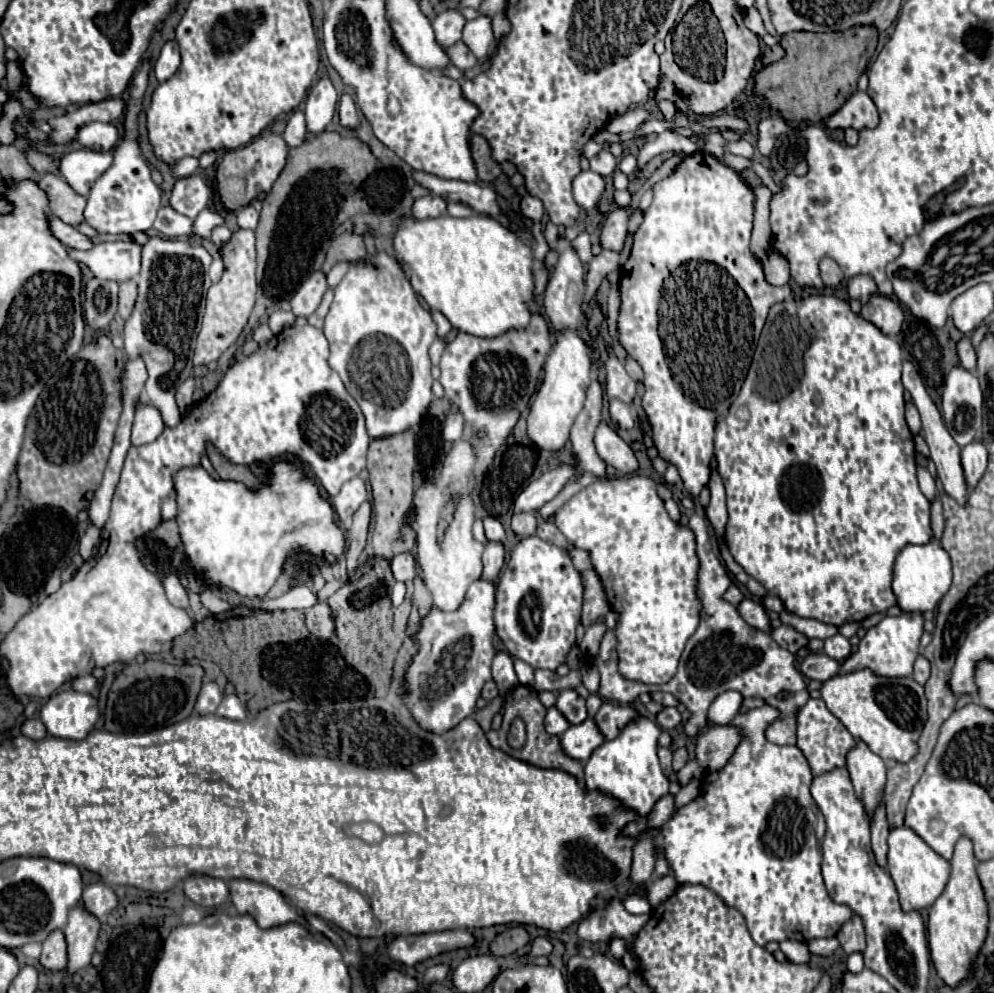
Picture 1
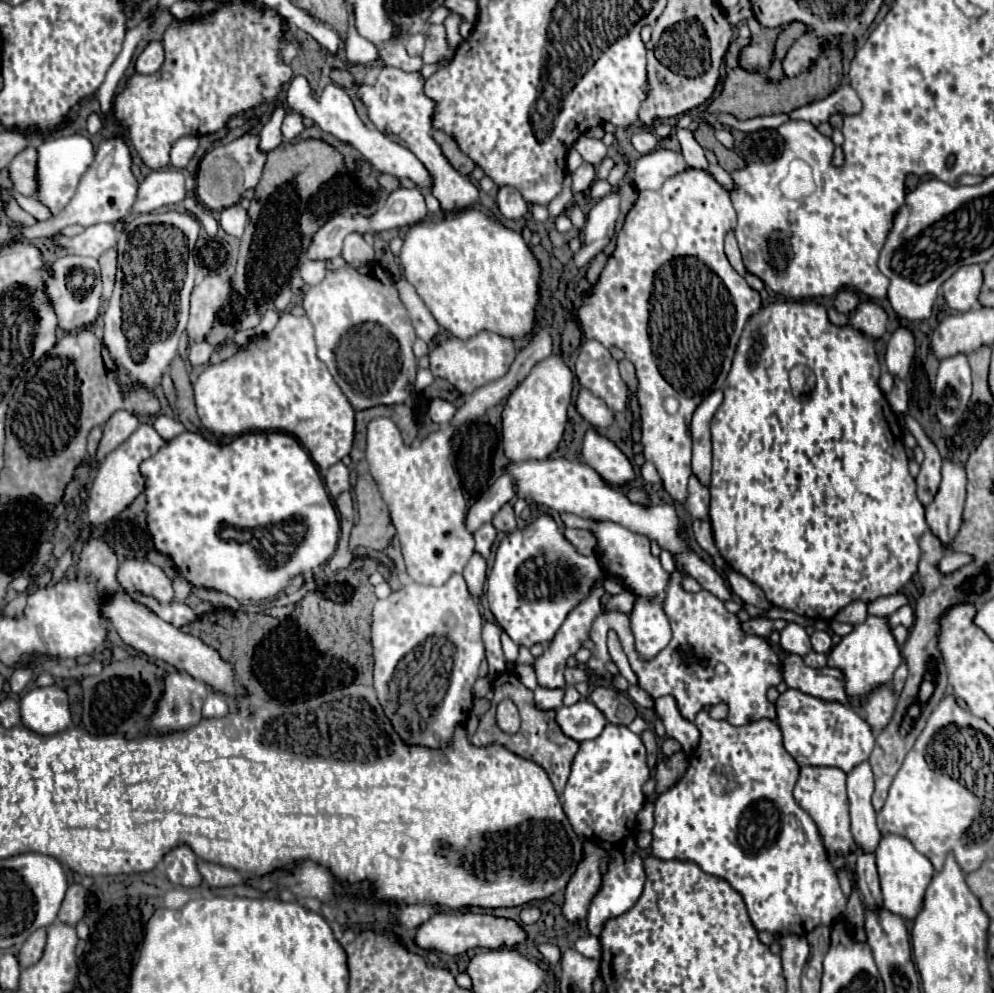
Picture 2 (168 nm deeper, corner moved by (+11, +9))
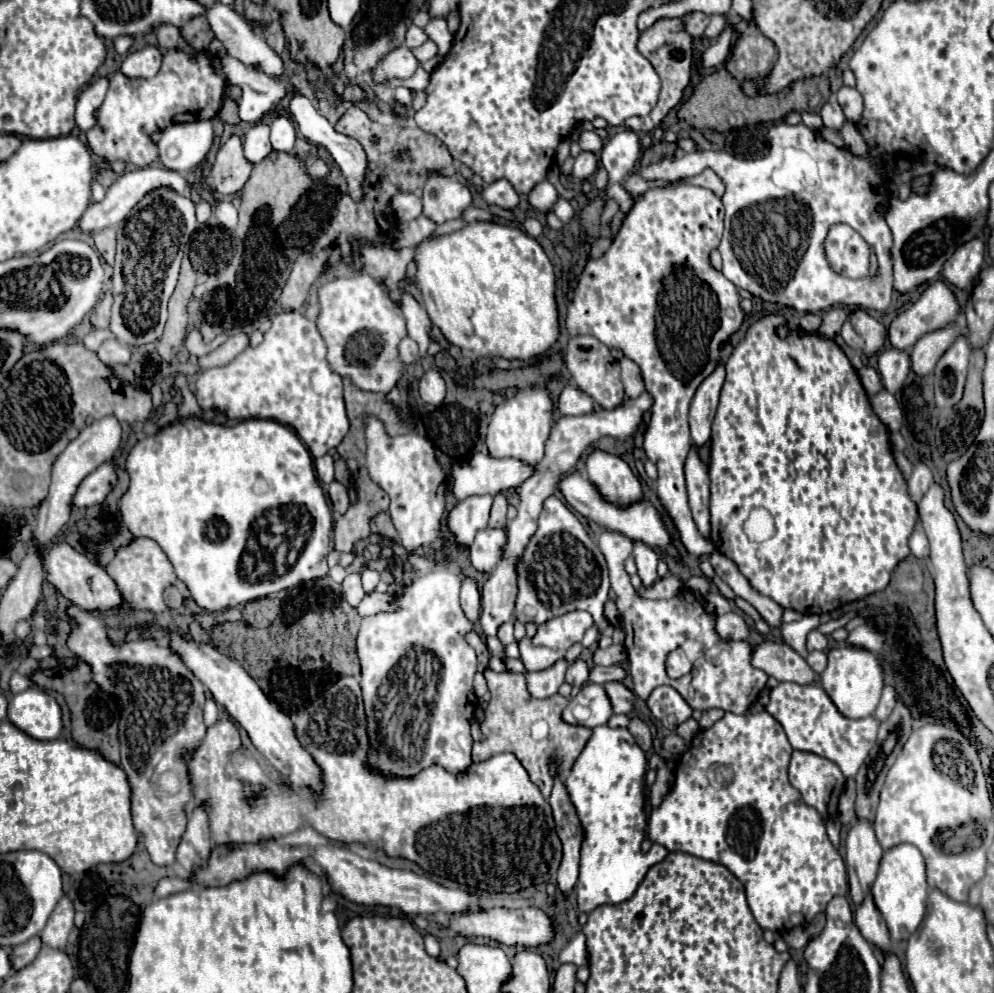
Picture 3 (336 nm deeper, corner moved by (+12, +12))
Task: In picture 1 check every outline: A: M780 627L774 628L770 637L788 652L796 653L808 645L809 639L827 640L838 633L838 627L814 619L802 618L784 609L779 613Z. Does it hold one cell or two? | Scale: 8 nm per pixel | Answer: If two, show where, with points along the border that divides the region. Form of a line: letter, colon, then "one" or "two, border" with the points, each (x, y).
A: two, border (781, 625), (790, 625), (808, 639)

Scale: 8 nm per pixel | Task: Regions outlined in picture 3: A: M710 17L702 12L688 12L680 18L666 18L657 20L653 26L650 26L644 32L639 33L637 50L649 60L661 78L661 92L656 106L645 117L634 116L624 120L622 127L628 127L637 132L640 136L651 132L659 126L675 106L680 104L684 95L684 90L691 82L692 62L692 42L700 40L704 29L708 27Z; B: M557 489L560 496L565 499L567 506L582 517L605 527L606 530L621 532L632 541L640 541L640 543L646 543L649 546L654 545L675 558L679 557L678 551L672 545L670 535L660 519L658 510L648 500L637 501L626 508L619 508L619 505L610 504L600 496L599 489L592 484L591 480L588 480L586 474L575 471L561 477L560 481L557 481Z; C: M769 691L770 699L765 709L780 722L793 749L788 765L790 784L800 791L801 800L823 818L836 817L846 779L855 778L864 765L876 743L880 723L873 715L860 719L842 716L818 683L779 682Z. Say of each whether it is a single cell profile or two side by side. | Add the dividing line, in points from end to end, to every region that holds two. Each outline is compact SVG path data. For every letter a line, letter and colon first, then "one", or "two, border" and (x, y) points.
A: two, border (681, 18), (682, 27), (696, 40)
B: one
C: two, border (793, 749), (811, 751), (831, 759), (846, 778)

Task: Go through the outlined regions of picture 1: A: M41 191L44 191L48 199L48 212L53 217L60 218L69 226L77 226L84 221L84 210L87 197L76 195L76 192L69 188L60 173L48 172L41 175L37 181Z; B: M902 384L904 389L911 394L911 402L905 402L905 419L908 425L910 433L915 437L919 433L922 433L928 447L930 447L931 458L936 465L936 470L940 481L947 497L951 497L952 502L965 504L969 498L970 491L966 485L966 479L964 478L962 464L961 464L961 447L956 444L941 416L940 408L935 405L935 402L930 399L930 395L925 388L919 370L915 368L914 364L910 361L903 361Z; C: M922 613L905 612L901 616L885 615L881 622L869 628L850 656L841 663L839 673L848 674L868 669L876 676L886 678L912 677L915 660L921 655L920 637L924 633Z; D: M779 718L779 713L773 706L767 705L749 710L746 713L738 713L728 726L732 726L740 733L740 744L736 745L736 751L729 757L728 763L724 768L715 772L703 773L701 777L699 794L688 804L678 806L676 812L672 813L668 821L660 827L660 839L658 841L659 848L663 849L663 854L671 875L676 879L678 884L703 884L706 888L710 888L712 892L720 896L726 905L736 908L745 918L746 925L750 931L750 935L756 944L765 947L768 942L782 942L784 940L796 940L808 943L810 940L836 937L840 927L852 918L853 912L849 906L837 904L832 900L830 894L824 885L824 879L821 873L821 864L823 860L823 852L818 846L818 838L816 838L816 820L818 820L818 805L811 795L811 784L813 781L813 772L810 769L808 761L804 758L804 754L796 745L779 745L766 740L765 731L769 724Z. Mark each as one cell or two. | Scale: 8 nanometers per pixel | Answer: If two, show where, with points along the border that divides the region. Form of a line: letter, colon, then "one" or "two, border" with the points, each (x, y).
A: one
B: two, border (911, 400), (920, 417), (922, 432)
C: one
D: one

